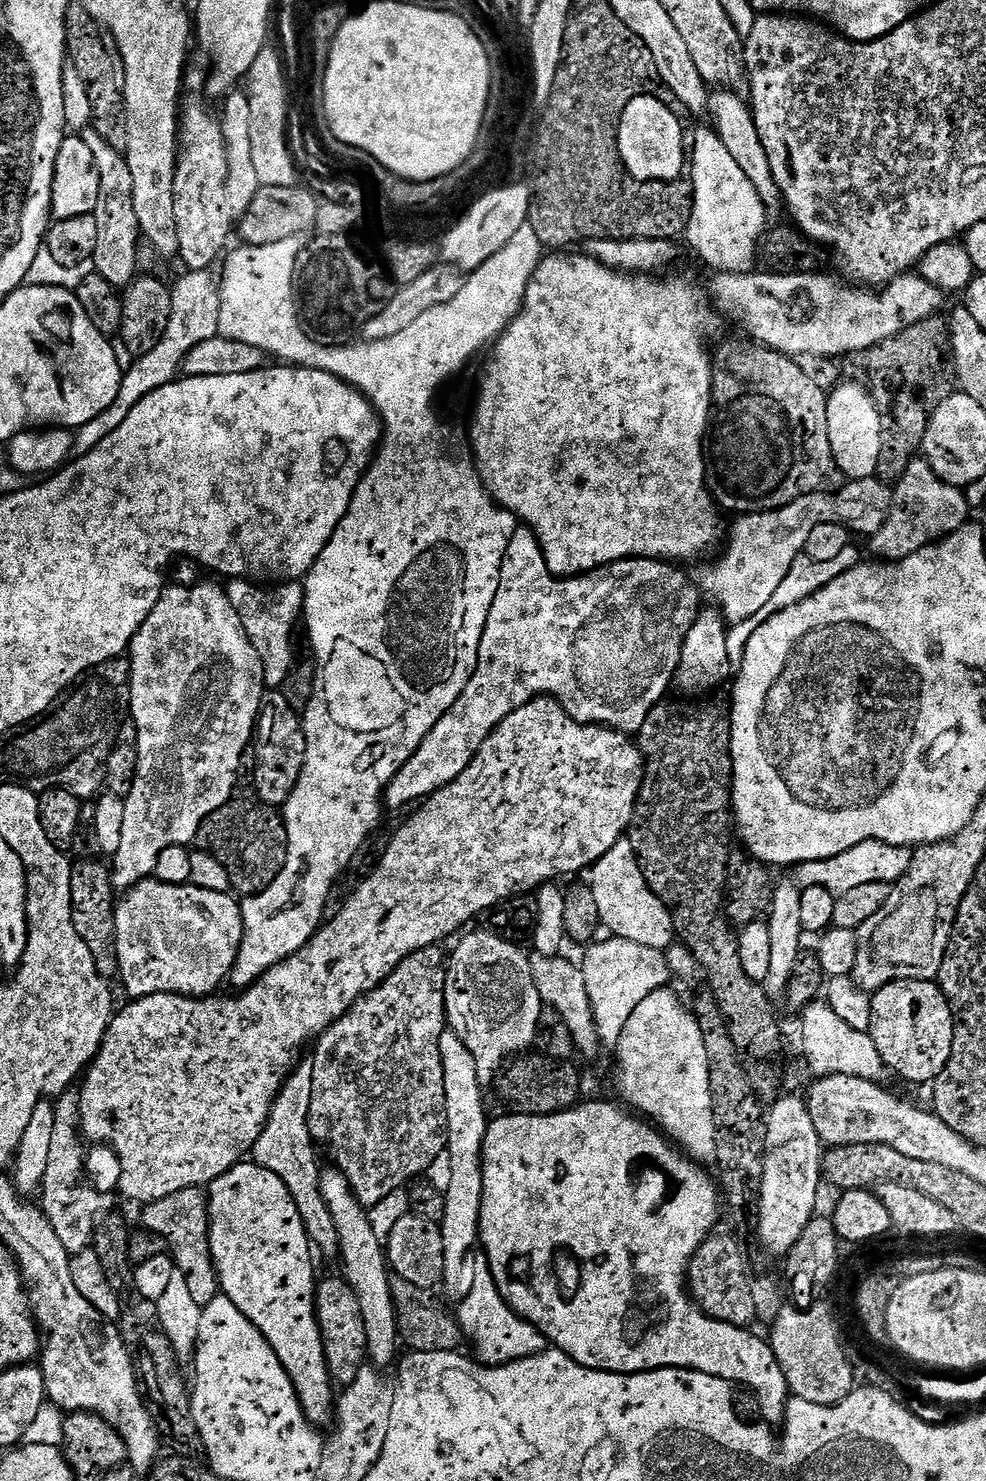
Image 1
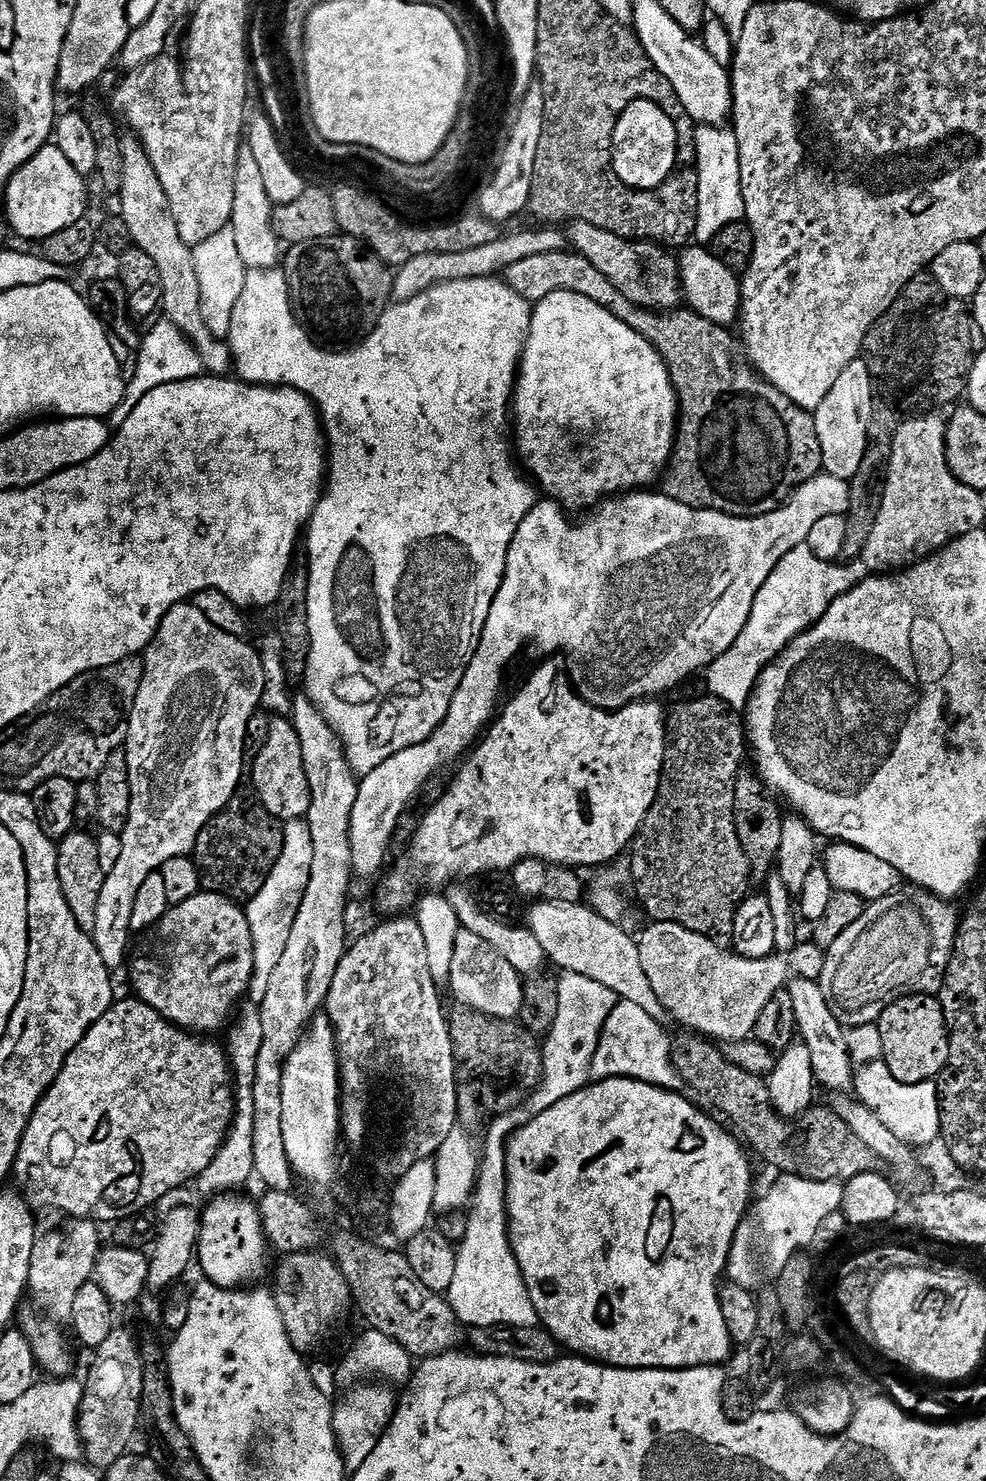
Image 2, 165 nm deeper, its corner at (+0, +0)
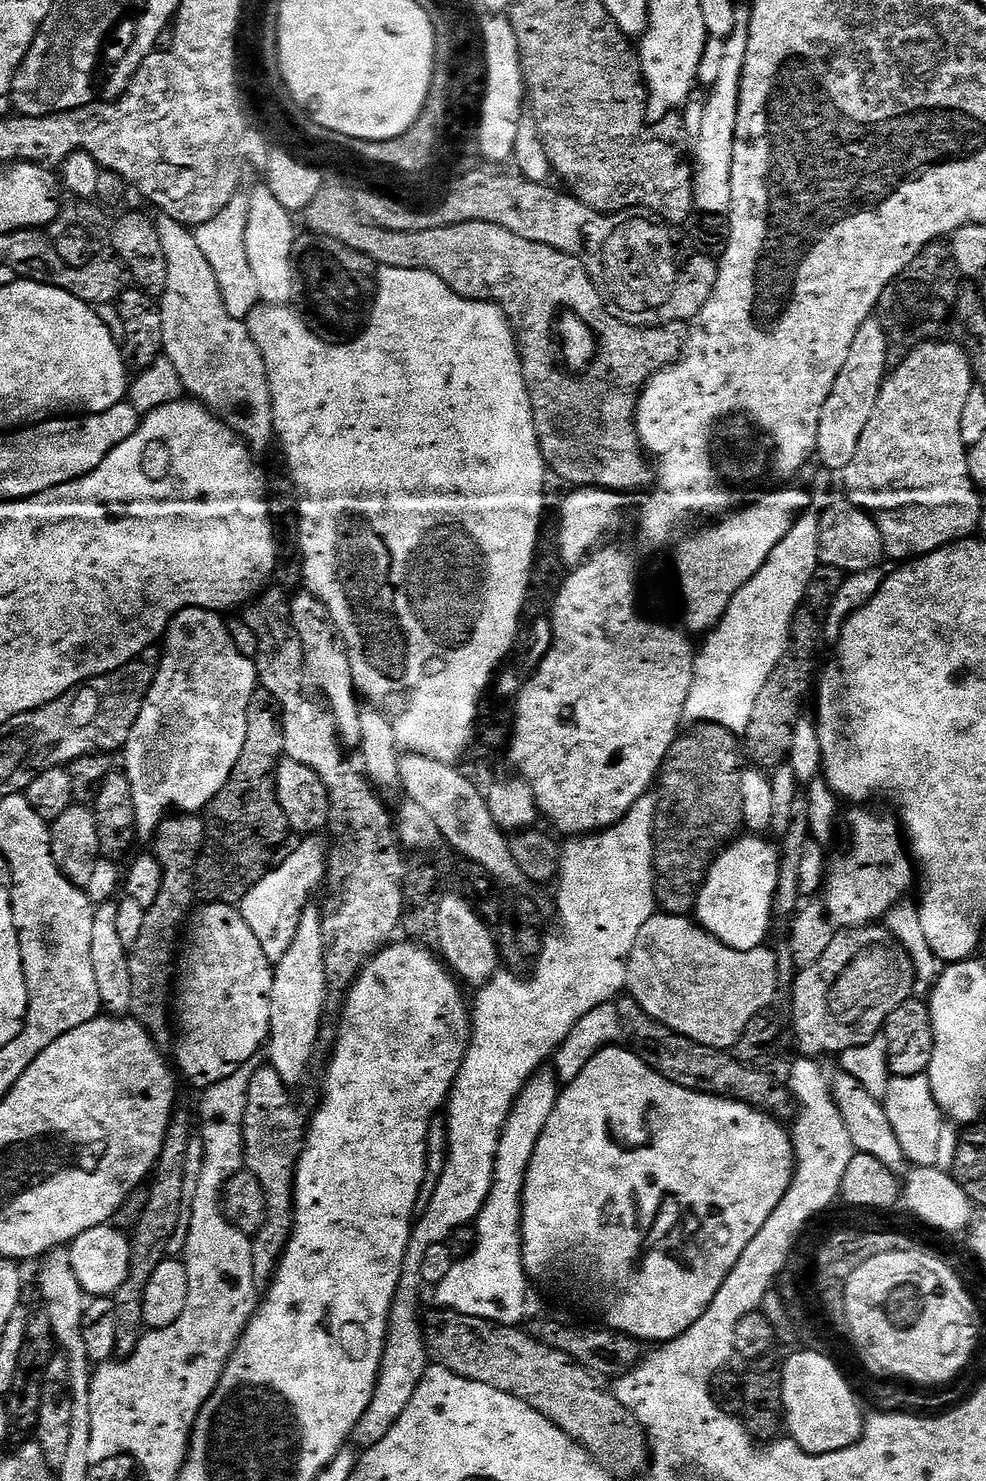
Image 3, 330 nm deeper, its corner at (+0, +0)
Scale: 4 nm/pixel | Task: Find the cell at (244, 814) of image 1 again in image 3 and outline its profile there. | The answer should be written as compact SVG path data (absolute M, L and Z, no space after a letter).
M253 699L248 707L246 746L242 746L242 753L237 753L238 761L230 772L228 784L207 808L197 812L201 832L192 860L193 891L198 895L204 884L204 892L212 892L212 896L224 896L224 904L232 905L232 896L239 896L243 900L245 894L273 867L277 859L276 851L283 846L284 839L290 836L288 820L276 801L276 765L284 756L283 726L277 709L267 699L260 699Z

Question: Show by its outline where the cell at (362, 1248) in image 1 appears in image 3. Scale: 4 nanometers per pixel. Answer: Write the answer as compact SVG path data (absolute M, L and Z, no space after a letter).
M309 906L298 922L298 934L294 934L290 950L286 950L272 974L266 1053L272 1059L269 1060L270 1067L280 1075L285 1085L293 1086L303 1078L316 1052L316 1039L320 1036L327 996L330 996L330 989L324 974L324 919L322 912L315 906Z

